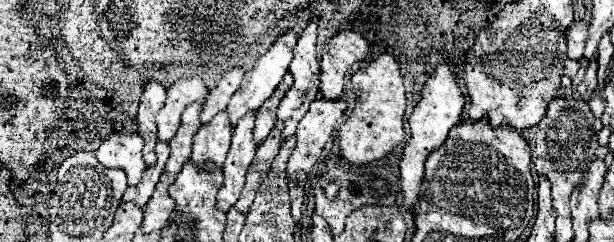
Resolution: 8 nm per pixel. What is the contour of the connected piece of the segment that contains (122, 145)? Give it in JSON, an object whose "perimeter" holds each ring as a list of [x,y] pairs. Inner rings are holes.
{"perimeter":[[[112,134],[106,138],[96,156],[106,168],[122,168],[128,174],[128,184],[136,186],[142,180],[142,172],[146,168],[142,158],[144,140],[140,134]]]}

